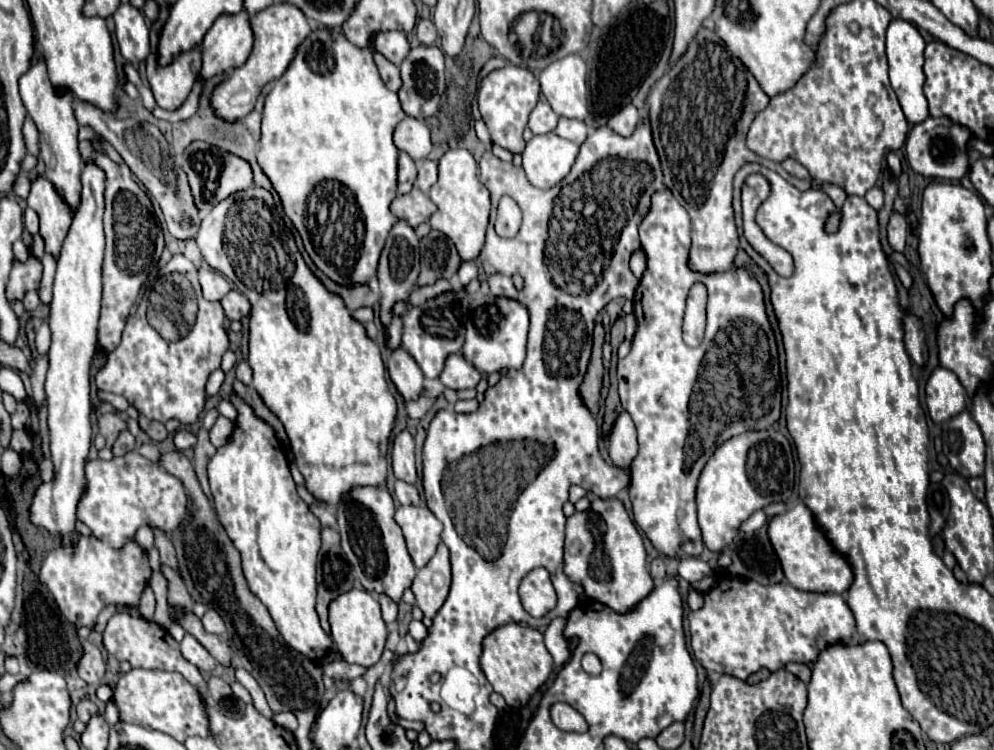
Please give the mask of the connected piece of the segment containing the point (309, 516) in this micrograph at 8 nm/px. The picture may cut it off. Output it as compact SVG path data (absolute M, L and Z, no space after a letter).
M231 395L231 401L239 411L235 431L209 461L213 505L229 539L241 553L249 589L269 609L285 643L313 663L321 663L333 649L333 641L321 629L315 608L321 523L297 495L295 481L273 429L265 421L255 419L247 403L239 403L235 395Z

